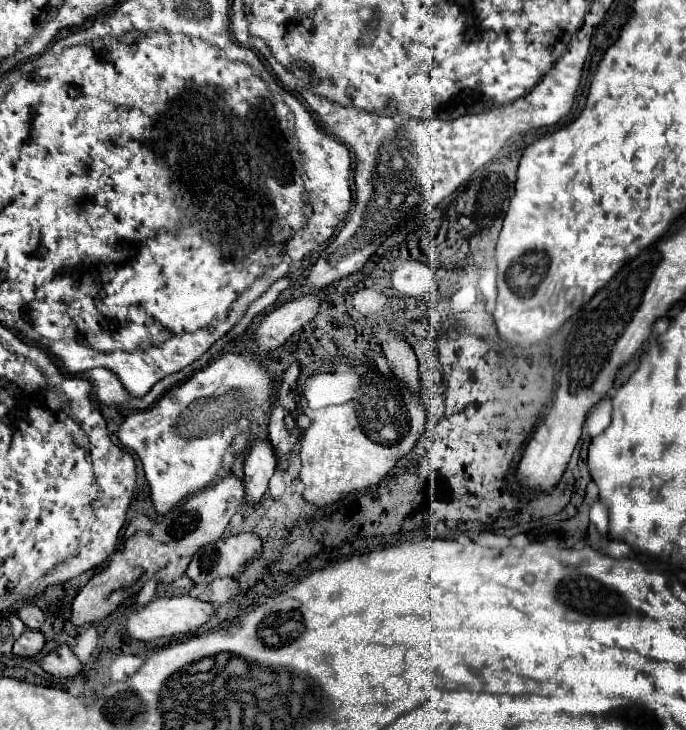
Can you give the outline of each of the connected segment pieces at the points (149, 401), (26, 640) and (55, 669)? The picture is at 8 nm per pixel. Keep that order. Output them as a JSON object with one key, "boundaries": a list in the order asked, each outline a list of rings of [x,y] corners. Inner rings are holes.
{"boundaries":[[[[213,349],[207,351],[207,353],[205,353],[199,361],[195,361],[193,365],[185,367],[183,371],[173,373],[173,375],[161,379],[159,383],[155,383],[155,387],[153,387],[145,397],[131,397],[131,395],[125,391],[125,387],[119,383],[119,377],[117,377],[113,371],[107,371],[107,369],[103,369],[103,367],[91,369],[91,371],[89,371],[89,379],[91,379],[91,383],[93,383],[95,397],[97,397],[101,403],[111,405],[111,407],[133,407],[133,409],[141,411],[141,409],[151,407],[151,405],[163,395],[163,391],[167,391],[169,387],[173,387],[173,385],[177,385],[177,383],[189,379],[193,371],[199,371],[201,367],[205,367],[211,357],[213,357]]],[[[27,629],[13,645],[13,653],[17,657],[35,657],[45,645],[45,637],[41,631],[31,631]]],[[[61,645],[59,649],[51,651],[43,661],[41,661],[41,667],[55,675],[55,677],[65,677],[65,679],[71,679],[75,675],[81,675],[83,671],[83,665],[81,661],[75,657],[75,653],[67,647],[67,645]]]]}

